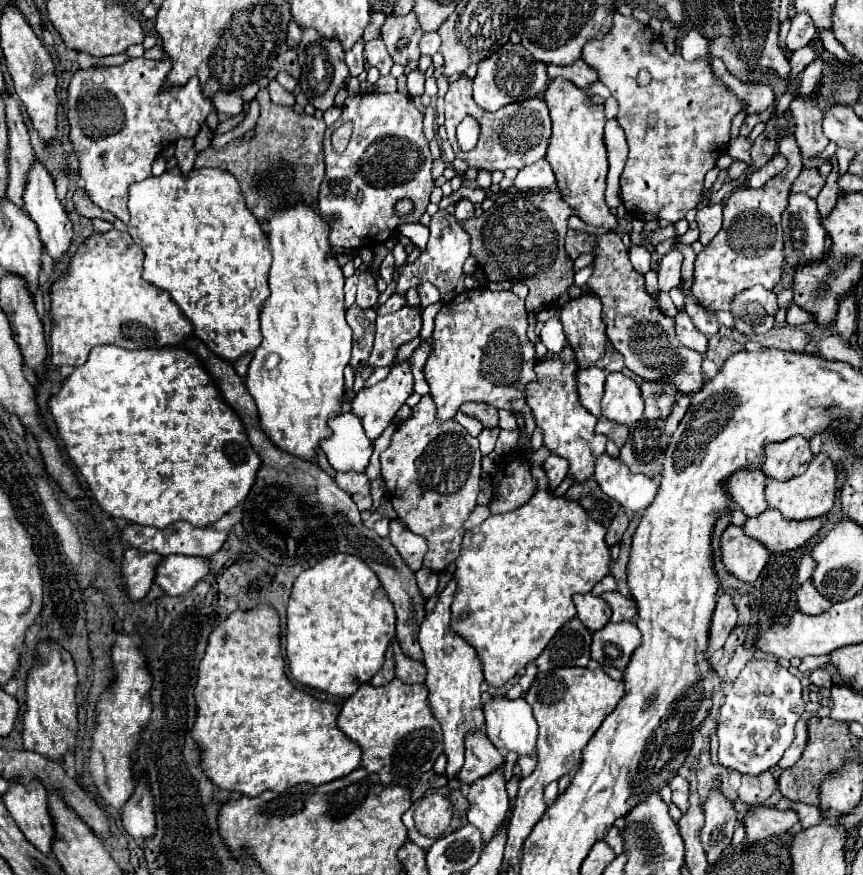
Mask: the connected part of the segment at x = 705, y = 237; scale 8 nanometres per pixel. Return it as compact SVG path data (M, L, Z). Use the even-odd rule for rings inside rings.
M716 203L716 205L700 207L696 223L700 229L702 245L708 245L714 239L714 235L722 229L722 205Z

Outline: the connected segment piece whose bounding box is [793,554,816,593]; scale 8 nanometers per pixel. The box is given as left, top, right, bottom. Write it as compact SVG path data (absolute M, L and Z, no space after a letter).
M808 554L803 557L799 566L797 567L797 579L793 585L793 592L796 593L798 587L808 580L815 569L816 563L813 558Z

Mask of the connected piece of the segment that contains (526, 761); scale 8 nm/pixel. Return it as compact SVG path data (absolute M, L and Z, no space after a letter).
M524 755L524 757L520 757L520 759L518 759L518 765L520 765L520 769L522 769L522 775L524 775L524 777L526 777L526 775L530 775L530 773L534 771L536 763L538 763L538 757L536 757L536 755Z

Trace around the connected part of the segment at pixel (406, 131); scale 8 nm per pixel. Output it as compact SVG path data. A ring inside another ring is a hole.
M360 93L356 97L348 97L342 105L342 115L340 119L328 127L326 137L324 137L324 155L326 155L326 177L322 181L320 187L320 195L318 195L318 209L324 217L330 217L334 213L340 215L340 219L332 225L330 231L330 245L334 249L360 249L360 247L376 247L380 243L384 243L388 237L392 237L396 233L396 227L402 223L416 223L420 219L420 215L426 211L428 203L430 203L430 193L434 189L434 179L432 179L432 155L428 149L428 139L424 137L422 131L422 111L412 103L412 99L408 95L402 93ZM350 121L354 125L352 131L352 139L348 143L348 147L342 153L336 153L330 145L330 137L334 133L334 129L338 129L342 123ZM392 189L402 189L406 193L406 197L392 197ZM362 191L364 193L364 201L362 205L356 205L352 201L354 193ZM400 199L410 199L414 203L414 211L412 215L396 215L394 207Z

